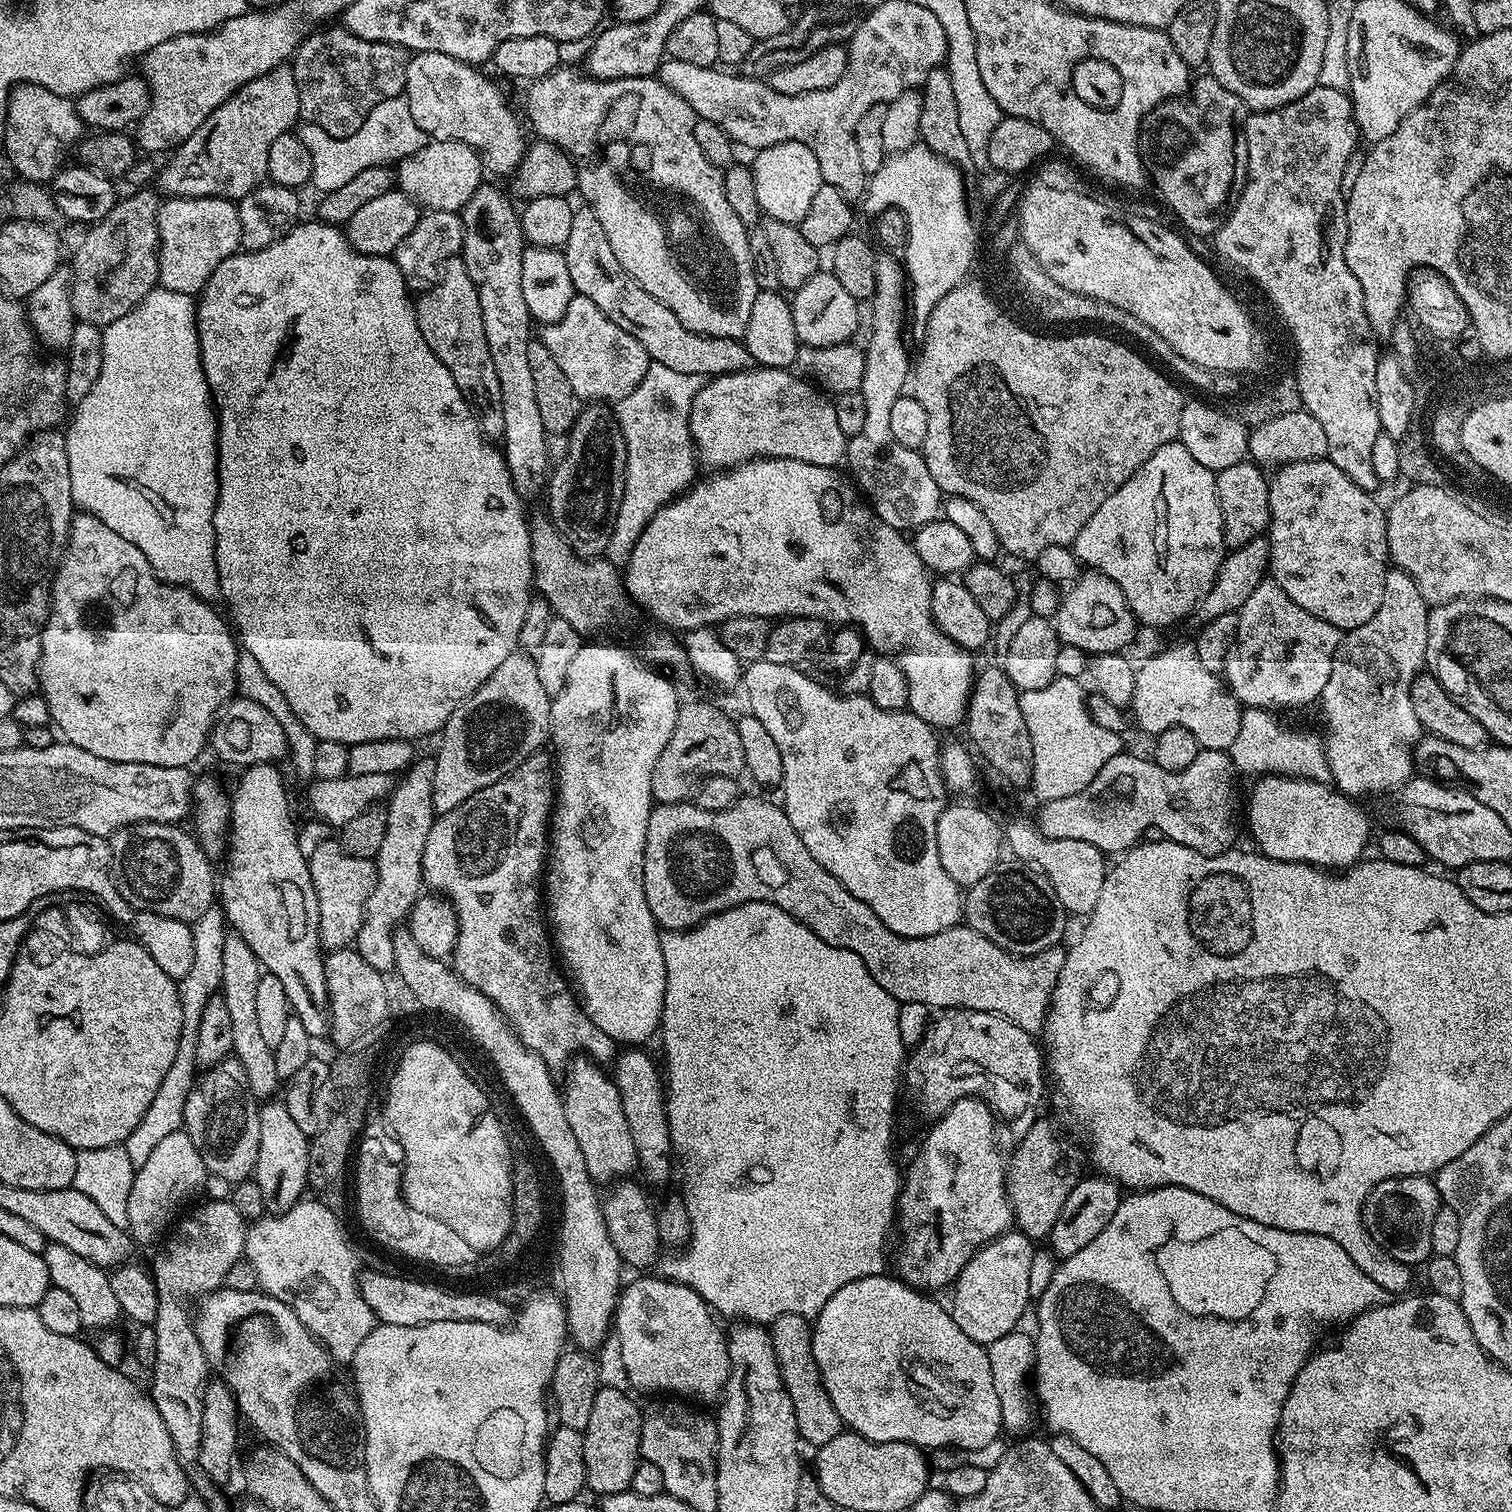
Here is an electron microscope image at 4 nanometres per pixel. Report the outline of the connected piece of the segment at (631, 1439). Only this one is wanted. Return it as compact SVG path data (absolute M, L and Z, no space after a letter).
M602 1386L596 1391L594 1410L584 1429L584 1457L586 1458L587 1487L603 1498L610 1494L629 1491L634 1470L640 1465L640 1413L641 1405L635 1404L620 1386Z

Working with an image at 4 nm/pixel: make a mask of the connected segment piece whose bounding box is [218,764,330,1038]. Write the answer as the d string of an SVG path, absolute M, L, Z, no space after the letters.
M252 764L243 769L239 774L240 781L236 784L235 792L231 795L230 803L232 805L232 814L230 817L230 831L226 836L226 861L228 865L224 868L224 877L218 880L218 904L224 913L224 918L230 925L231 931L240 936L248 943L250 950L260 960L263 971L269 976L278 978L282 982L282 987L286 990L291 1011L300 1019L302 1026L310 1030L313 1038L320 1036L327 1037L330 1032L330 1013L328 1011L328 979L324 973L324 956L322 955L322 945L320 942L320 915L318 914L318 894L314 890L314 882L310 878L308 869L308 858L303 857L298 848L298 824L292 821L292 808L288 805L288 792L284 789L284 776L279 772L276 764Z

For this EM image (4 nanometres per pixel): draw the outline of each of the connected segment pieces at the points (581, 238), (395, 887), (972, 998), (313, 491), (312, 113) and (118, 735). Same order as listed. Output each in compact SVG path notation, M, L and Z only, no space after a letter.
M586 206L573 211L570 222L570 238L566 238L563 246L566 266L570 266L570 282L579 295L590 298L602 314L606 314L622 330L634 334L638 342L646 350L649 361L670 366L670 370L678 370L678 374L694 374L701 378L724 376L728 372L746 372L753 367L752 355L740 340L730 338L712 338L697 332L686 330L662 302L650 298L646 290L642 290L622 270L618 258L614 258L614 250L610 250L610 242L606 238L606 230L602 230L602 222L594 218L594 214Z
M423 758L417 759L407 772L403 773L404 780L395 785L392 789L391 796L386 801L388 817L386 818L386 834L382 837L382 847L374 858L376 866L376 884L372 888L370 898L364 903L364 917L362 926L358 930L354 947L374 970L385 974L395 973L394 966L394 934L392 929L397 927L407 917L412 910L412 903L415 902L422 894L422 885L424 876L422 874L422 850L426 850L426 834L430 834L430 826L434 819L434 809L432 806L432 779L436 773L435 759Z
M748 794L741 795L740 799L733 802L726 810L718 810L717 812L702 810L692 802L656 804L650 814L650 822L646 826L644 893L657 925L670 932L691 930L697 924L707 920L708 917L731 908L737 908L739 904L748 904L751 900L761 900L767 904L773 904L786 910L786 914L790 914L795 920L801 920L809 930L818 934L818 938L822 938L822 942L826 942L830 946L848 948L854 954L858 954L858 958L862 958L866 970L870 970L874 982L878 982L878 986L882 986L882 990L886 994L890 994L893 999L906 1003L924 1003L930 1010L965 1008L979 1012L993 1012L996 1016L1005 1016L1007 1020L1014 1022L1014 1026L1033 1034L1040 1034L1044 1031L1044 1019L1048 1016L1048 1006L1052 1003L1054 986L1058 982L1058 974L1068 957L1067 951L1060 946L1047 948L1033 956L1014 956L1011 952L999 948L994 942L990 942L990 938L978 934L974 929L967 926L947 928L938 934L930 934L929 936L899 936L894 934L894 930L890 930L890 926L886 926L882 922L882 918L878 918L878 914L874 914L874 910L870 910L870 906L866 906L866 902L854 898L854 894L850 894L850 890L846 890L846 886L842 886L842 882L838 882L838 878L834 878L834 874L830 874L825 868L818 866L818 862L814 862L814 858L810 858L810 850L806 850L806 846L802 846L802 838L798 838L798 834L790 826L790 818L784 813L783 807L779 803L771 804L770 801L763 800L760 796L748 796Z
M312 218L309 224L297 223L278 242L266 246L257 252L235 252L226 258L210 274L203 292L196 300L196 329L200 343L200 361L202 370L206 374L208 389L212 392L212 403L216 409L216 449L218 450L218 498L214 510L214 542L216 543L216 565L218 566L218 582L220 583L220 600L228 603L227 615L238 633L239 643L243 651L254 654L258 666L266 670L266 678L282 690L282 698L290 702L290 710L314 734L317 740L342 742L349 746L358 742L378 742L379 740L411 740L420 742L423 736L439 733L450 714L456 709L460 701L472 696L506 662L506 658L518 648L518 630L522 630L522 618L526 618L526 606L530 606L534 595L534 577L532 574L532 547L528 526L529 517L524 517L525 501L514 490L514 482L510 478L508 464L504 460L504 453L493 441L482 434L476 416L467 402L462 398L450 370L442 366L442 362L426 346L422 338L422 330L418 326L418 318L413 301L410 299L410 289L402 278L395 259L387 256L367 256L356 252L344 237L343 231L335 224L326 224L319 219Z
M342 26L327 28L313 31L301 42L300 47L296 49L296 55L290 61L290 67L294 74L294 82L298 86L301 117L309 124L322 126L322 130L326 130L326 134L331 136L349 136L364 125L374 106L386 102L386 98L394 98L403 93L406 66L410 56L397 44L363 40L350 34Z
M86 511L72 517L72 528L68 531L68 547L64 550L64 555L53 575L52 586L50 589L50 603L48 606L48 620L44 624L44 629L40 635L40 670L38 673L38 692L43 696L46 706L52 715L51 723L55 725L61 732L64 731L63 739L69 744L78 746L82 750L90 750L90 754L94 754L98 758L106 758L110 762L138 762L146 766L170 766L171 768L188 768L200 756L200 751L205 751L206 745L210 740L212 724L216 720L216 714L228 703L230 697L236 692L236 657L238 655L238 640L234 635L233 629L230 627L229 621L223 615L219 616L215 612L213 605L209 601L198 598L189 588L182 588L174 584L168 584L165 580L160 580L154 574L154 570L150 566L150 562L146 562L146 554L142 554L142 550L138 550L138 546L134 546L130 542L126 542L126 538L122 538L122 534L114 534L114 530L110 530L110 526L103 524L98 517L90 515Z

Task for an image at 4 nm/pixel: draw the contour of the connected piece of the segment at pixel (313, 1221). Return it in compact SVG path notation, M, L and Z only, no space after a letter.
M302 1198L286 1212L253 1221L248 1227L244 1256L256 1270L259 1289L290 1306L331 1353L333 1361L348 1364L378 1321L361 1298L358 1256L340 1218L320 1200Z

